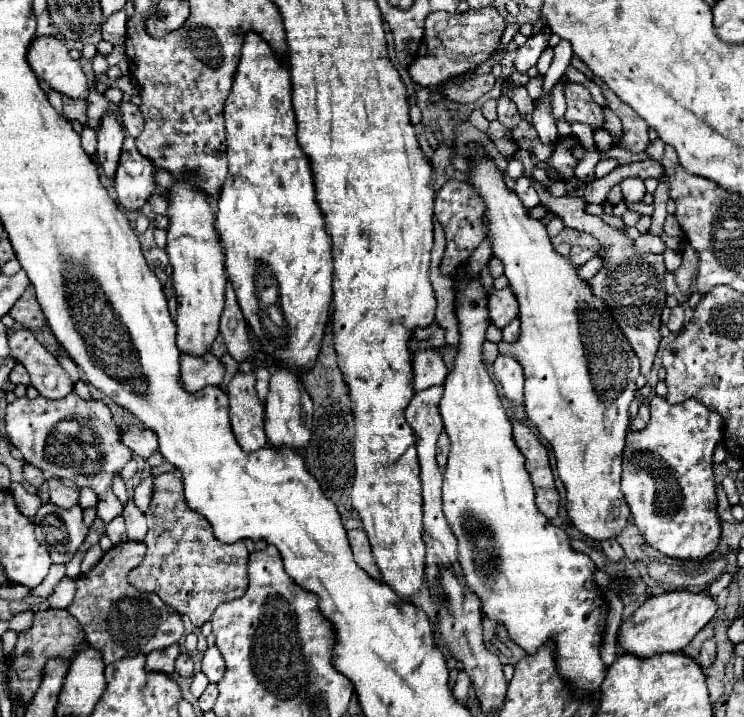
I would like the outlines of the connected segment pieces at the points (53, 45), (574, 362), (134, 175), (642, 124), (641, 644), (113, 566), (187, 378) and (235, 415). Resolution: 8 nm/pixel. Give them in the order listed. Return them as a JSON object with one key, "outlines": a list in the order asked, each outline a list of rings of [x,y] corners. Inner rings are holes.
{"outlines":[[[[36,37],[32,47],[30,47],[30,67],[34,69],[34,73],[40,79],[44,79],[60,95],[66,95],[70,99],[88,99],[90,85],[86,81],[86,75],[84,75],[80,63],[68,55],[68,47],[60,39],[56,39],[56,37]]],[[[474,155],[472,165],[474,169],[470,173],[470,183],[488,207],[486,223],[494,257],[504,263],[504,275],[508,277],[510,287],[520,303],[520,339],[516,343],[498,343],[500,355],[508,353],[522,361],[526,375],[526,413],[554,449],[556,469],[566,487],[566,511],[572,525],[596,543],[614,539],[624,531],[630,519],[628,503],[620,491],[620,465],[630,423],[628,407],[636,395],[636,377],[640,373],[638,357],[632,353],[632,347],[620,333],[620,327],[612,321],[608,309],[604,309],[604,303],[594,297],[586,281],[578,279],[576,267],[570,263],[570,259],[552,249],[544,223],[528,217],[528,211],[520,205],[516,193],[506,189],[502,179],[504,173],[482,155]]],[[[126,135],[114,177],[118,201],[126,211],[140,211],[142,205],[152,197],[156,189],[154,169],[156,167],[152,161],[138,153],[134,139]]],[[[602,85],[602,93],[604,93],[604,97],[606,97],[608,107],[622,119],[622,125],[624,125],[622,139],[616,141],[614,145],[616,145],[616,147],[622,147],[622,149],[628,149],[628,151],[632,151],[632,153],[646,151],[646,147],[650,145],[646,121],[642,121],[642,119],[638,117],[638,113],[636,113],[632,107],[628,107],[624,101],[620,101],[606,85]]],[[[688,591],[662,593],[646,599],[632,615],[622,619],[618,629],[618,645],[622,647],[624,653],[642,659],[658,653],[678,653],[714,617],[714,613],[716,613],[716,601],[708,593],[688,593]]],[[[126,541],[104,553],[100,563],[78,577],[76,595],[66,611],[78,619],[86,631],[88,645],[104,653],[106,665],[134,655],[134,645],[138,653],[146,655],[154,649],[166,649],[172,643],[178,643],[184,635],[184,625],[180,615],[168,607],[156,593],[140,591],[128,585],[128,573],[144,561],[146,545]],[[138,641],[138,643],[136,643]]],[[[206,353],[204,357],[180,357],[180,381],[184,391],[198,393],[208,385],[220,385],[224,377],[224,365],[214,357],[214,353]]],[[[236,373],[228,385],[232,431],[246,453],[268,445],[264,433],[264,405],[254,389],[254,373]]]]}

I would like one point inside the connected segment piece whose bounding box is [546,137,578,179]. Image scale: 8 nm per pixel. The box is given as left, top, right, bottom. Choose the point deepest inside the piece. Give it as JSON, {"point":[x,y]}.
{"point":[562,160]}

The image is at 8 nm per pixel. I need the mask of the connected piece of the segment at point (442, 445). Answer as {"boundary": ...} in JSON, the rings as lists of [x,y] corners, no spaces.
{"boundary":[[[442,431],[442,433],[440,433],[440,439],[438,439],[438,449],[436,449],[436,461],[438,461],[440,471],[446,467],[448,453],[450,453],[450,439],[448,439],[448,435]]]}

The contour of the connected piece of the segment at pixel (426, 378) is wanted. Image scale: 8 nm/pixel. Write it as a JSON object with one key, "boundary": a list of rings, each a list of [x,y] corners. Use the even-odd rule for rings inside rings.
{"boundary":[[[418,351],[414,355],[414,389],[422,391],[432,385],[440,385],[448,375],[448,369],[440,353]]]}

